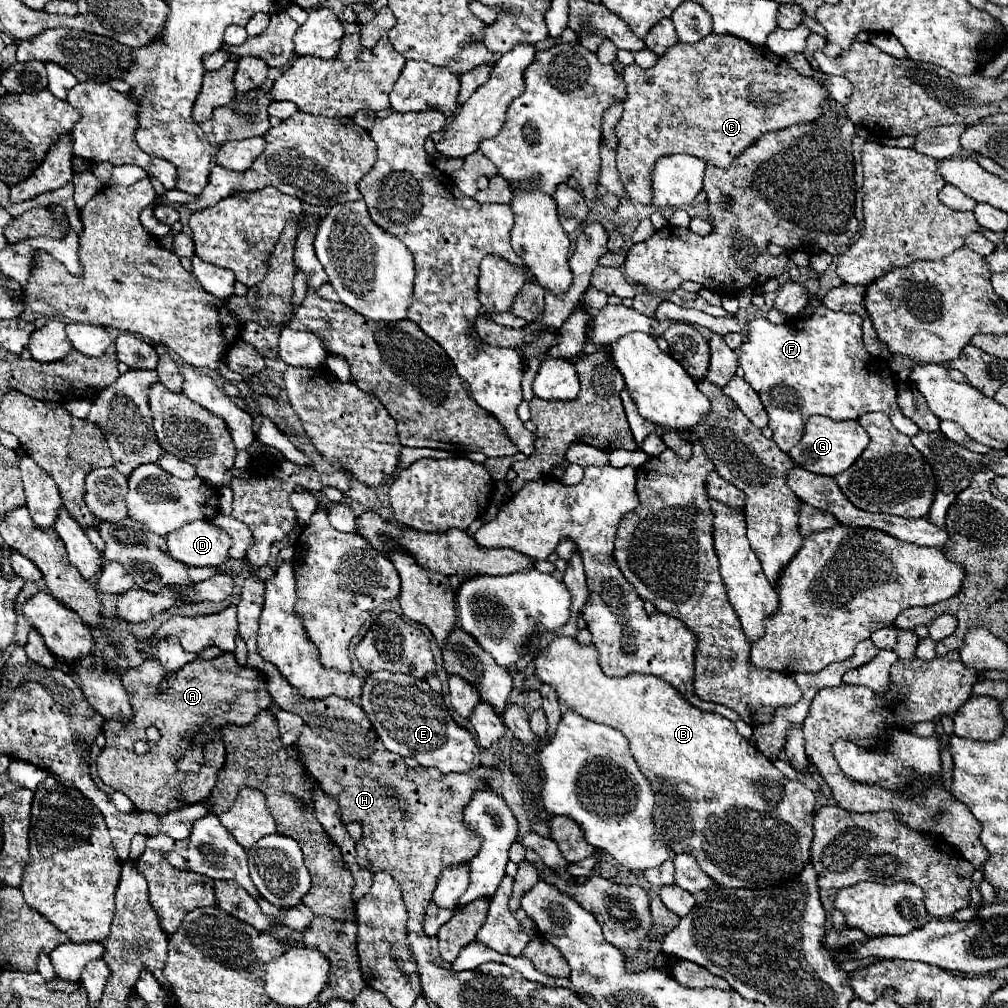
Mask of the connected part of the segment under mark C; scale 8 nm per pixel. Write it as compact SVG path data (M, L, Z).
M715 32L695 44L679 42L671 46L653 68L645 70L637 64L625 66L623 78L629 96L623 102L623 116L615 126L619 138L617 170L629 198L645 206L651 204L651 170L655 160L673 154L693 154L719 168L727 168L739 154L755 144L759 136L793 124L815 122L823 114L823 102L829 100L829 92L823 86L795 72L785 58L773 54L769 48L755 48L741 38Z

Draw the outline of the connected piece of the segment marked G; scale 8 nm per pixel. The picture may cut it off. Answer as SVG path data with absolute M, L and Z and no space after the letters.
M811 416L805 424L799 444L789 450L789 456L795 464L799 464L801 468L809 472L837 476L843 470L847 470L863 454L867 444L869 444L869 434L857 420L833 422L831 418L825 418L825 416Z

